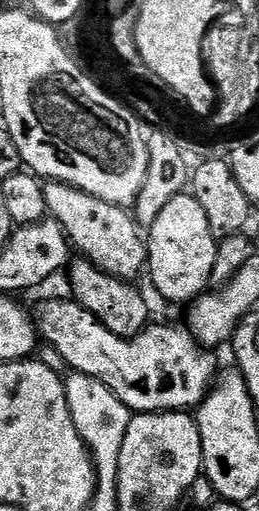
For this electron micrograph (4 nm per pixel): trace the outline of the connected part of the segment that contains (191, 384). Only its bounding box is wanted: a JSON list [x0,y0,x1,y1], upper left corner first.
[32,297,220,414]

